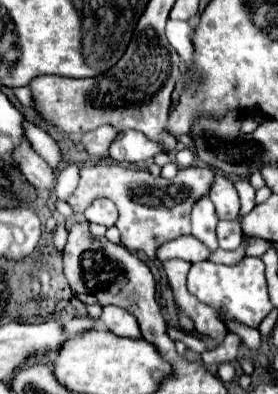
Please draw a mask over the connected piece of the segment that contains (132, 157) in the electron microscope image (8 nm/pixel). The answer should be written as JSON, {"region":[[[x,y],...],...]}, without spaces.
{"region":[[[122,131],[112,141],[108,157],[116,163],[138,163],[138,161],[152,159],[160,151],[162,151],[162,147],[156,141],[144,137],[144,133]]]}

